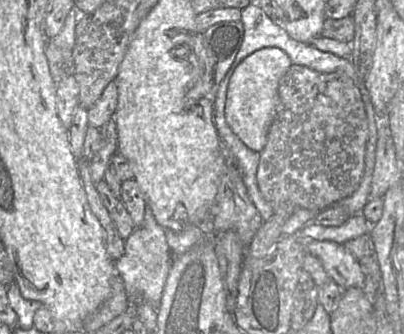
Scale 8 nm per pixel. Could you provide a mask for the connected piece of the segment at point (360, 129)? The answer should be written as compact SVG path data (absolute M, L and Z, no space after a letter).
M292 64L279 81L278 93L280 98L280 108L276 118L269 128L267 142L260 154L257 169L258 188L264 199L272 206L273 215L262 223L261 227L252 238L250 244L247 246L245 257L262 258L266 256L269 253L271 246L273 246L283 236L281 227L296 210L309 209L320 212L327 207L336 205L337 202L352 195L356 191L364 174L366 143L368 139L368 121L358 85L345 72L335 71L322 73L312 70L306 66Z

